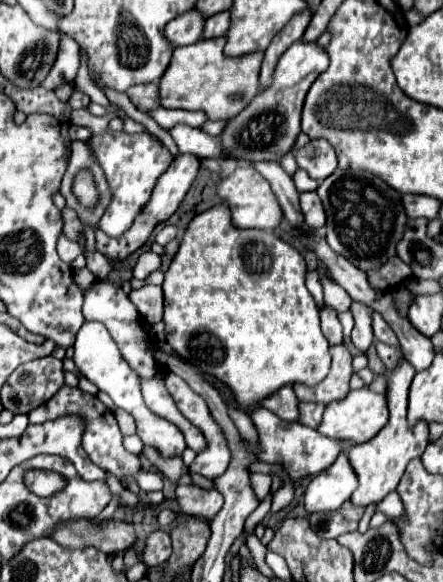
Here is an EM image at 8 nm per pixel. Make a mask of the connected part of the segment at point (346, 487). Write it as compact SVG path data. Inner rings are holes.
M347 453L339 455L337 461L321 471L305 489L305 511L309 515L313 513L325 513L335 511L345 503L353 491L357 489L357 475L353 473Z

